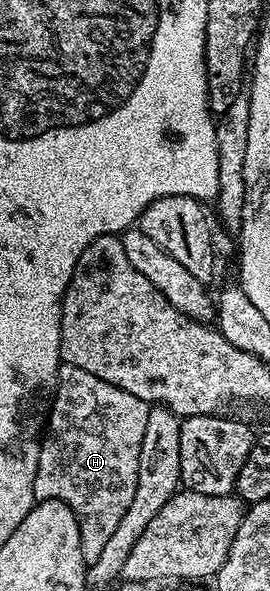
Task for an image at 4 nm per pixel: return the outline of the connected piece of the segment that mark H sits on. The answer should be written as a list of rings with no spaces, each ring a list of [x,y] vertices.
[[[65,363],[58,366],[58,380],[52,392],[54,402],[50,405],[50,422],[46,425],[46,434],[40,437],[34,499],[35,502],[63,501],[72,507],[80,527],[82,554],[89,563],[100,559],[104,543],[108,543],[118,521],[124,519],[124,511],[128,511],[132,495],[136,495],[138,452],[140,443],[144,443],[144,426],[148,423],[151,406],[136,399],[136,395],[128,395],[128,391],[120,391],[120,387],[112,387],[112,383],[104,383],[104,379],[96,379],[96,375]]]

